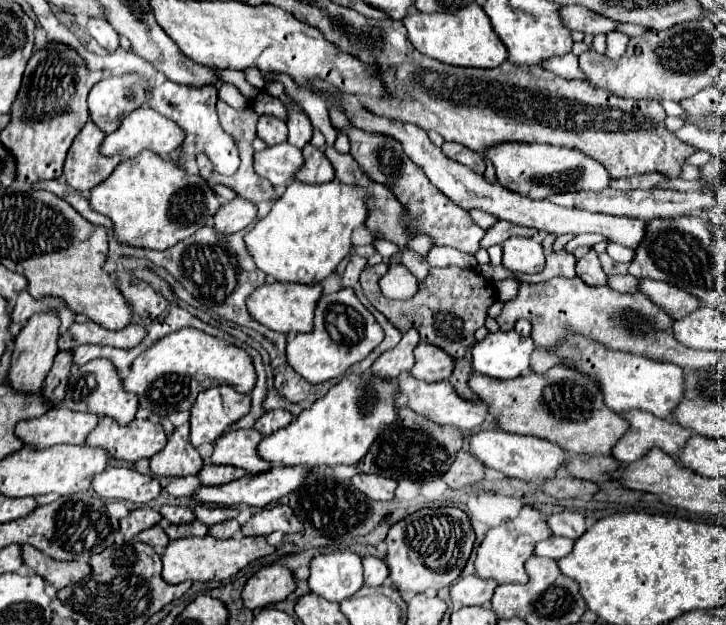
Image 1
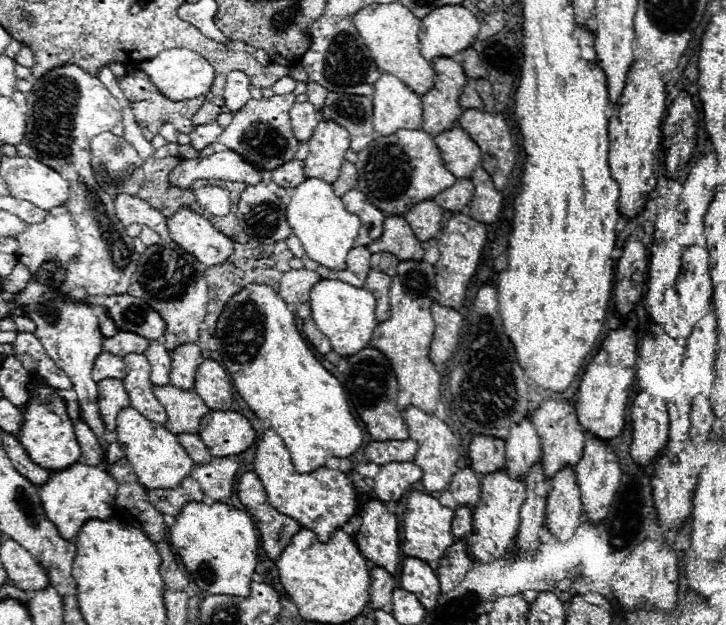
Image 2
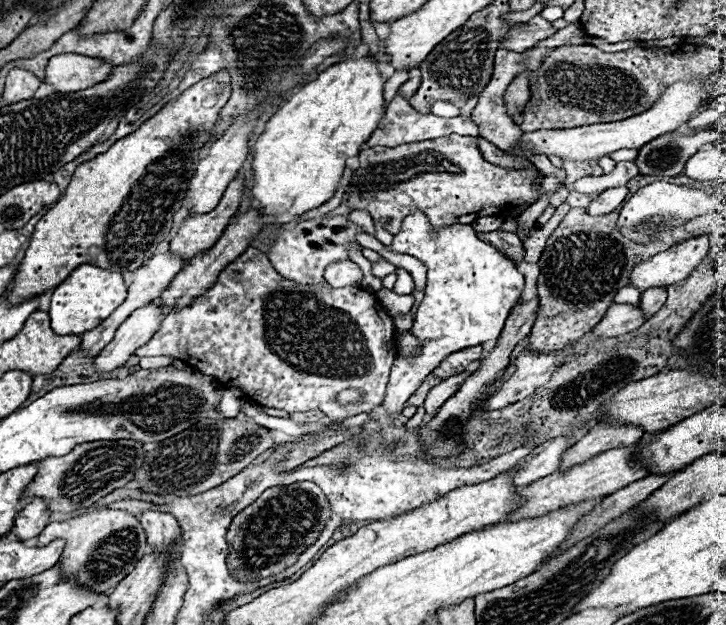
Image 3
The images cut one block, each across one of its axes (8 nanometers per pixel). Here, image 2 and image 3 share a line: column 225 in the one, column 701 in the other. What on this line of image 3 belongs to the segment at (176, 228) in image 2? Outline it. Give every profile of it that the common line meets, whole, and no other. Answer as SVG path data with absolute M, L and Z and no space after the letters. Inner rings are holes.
M708 236L688 238L652 258L638 264L632 270L630 284L638 290L656 286L670 286L688 278L708 254Z

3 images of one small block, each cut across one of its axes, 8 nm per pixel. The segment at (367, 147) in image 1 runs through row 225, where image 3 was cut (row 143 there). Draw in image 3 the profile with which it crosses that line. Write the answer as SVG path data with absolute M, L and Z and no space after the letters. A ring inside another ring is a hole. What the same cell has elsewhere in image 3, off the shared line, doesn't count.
M450 134L396 148L376 146L362 150L358 158L360 168L354 170L348 186L346 206L350 210L366 210L390 234L400 232L400 220L404 220L406 212L422 210L432 226L444 228L460 222L460 216L466 214L496 214L514 202L516 206L534 204L544 194L542 186L534 184L538 178L536 168L514 170L490 164L482 158L472 136Z

